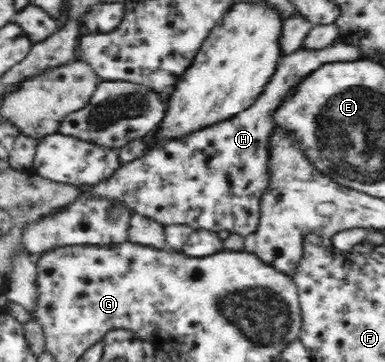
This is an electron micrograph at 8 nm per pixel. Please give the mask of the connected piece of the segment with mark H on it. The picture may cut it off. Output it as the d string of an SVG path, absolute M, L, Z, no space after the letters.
M336 43L320 51L300 49L292 55L286 55L282 65L269 77L258 99L232 115L230 119L198 131L190 138L181 140L177 145L156 147L146 154L128 163L120 164L110 175L102 177L96 183L76 184L77 197L80 199L105 199L118 202L130 214L138 214L153 219L163 226L186 224L195 230L211 232L229 231L246 236L254 231L258 223L259 192L266 183L267 143L276 122L278 111L296 95L298 87L304 83L322 64L338 60L357 60L359 51L354 47Z

